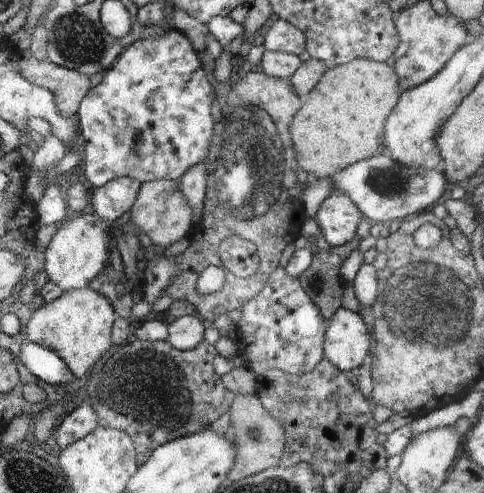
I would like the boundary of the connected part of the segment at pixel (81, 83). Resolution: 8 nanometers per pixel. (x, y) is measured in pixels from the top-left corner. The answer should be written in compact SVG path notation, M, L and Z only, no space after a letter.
M30 48L22 52L20 63L22 72L32 84L53 92L62 116L77 114L80 102L91 89L88 76L52 62L40 62Z

